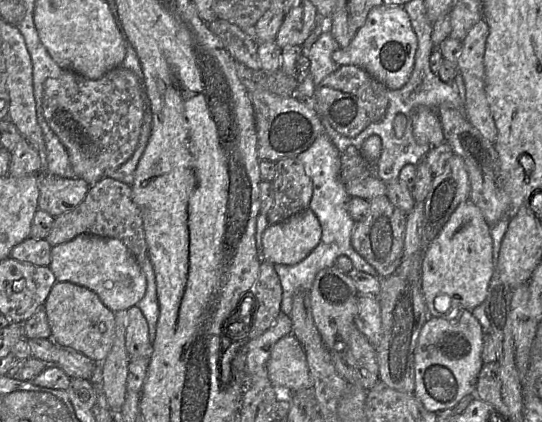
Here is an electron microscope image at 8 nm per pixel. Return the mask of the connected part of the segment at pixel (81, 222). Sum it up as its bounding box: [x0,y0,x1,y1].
[45,177,148,282]

